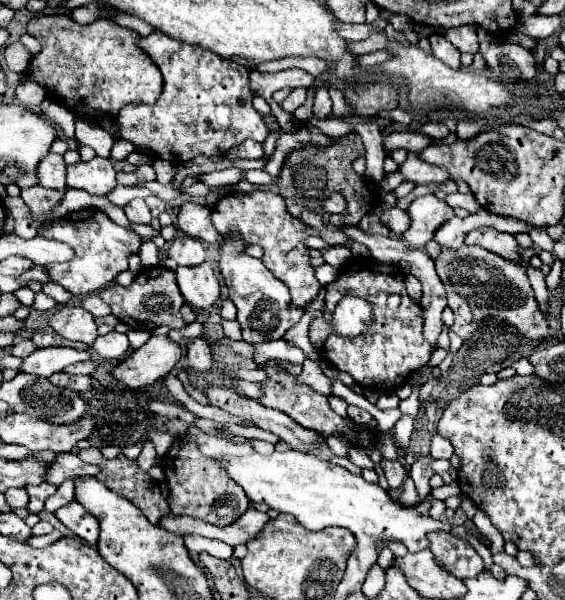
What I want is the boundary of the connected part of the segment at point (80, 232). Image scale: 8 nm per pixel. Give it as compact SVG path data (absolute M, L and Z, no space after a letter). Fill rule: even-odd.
M82 209L78 213L68 215L68 219L54 219L48 225L38 227L38 235L46 239L56 239L72 247L74 259L68 263L50 263L46 265L50 281L62 285L72 295L90 295L104 287L108 287L114 277L128 269L130 255L138 253L142 239L136 231L128 227L120 227L100 209Z

